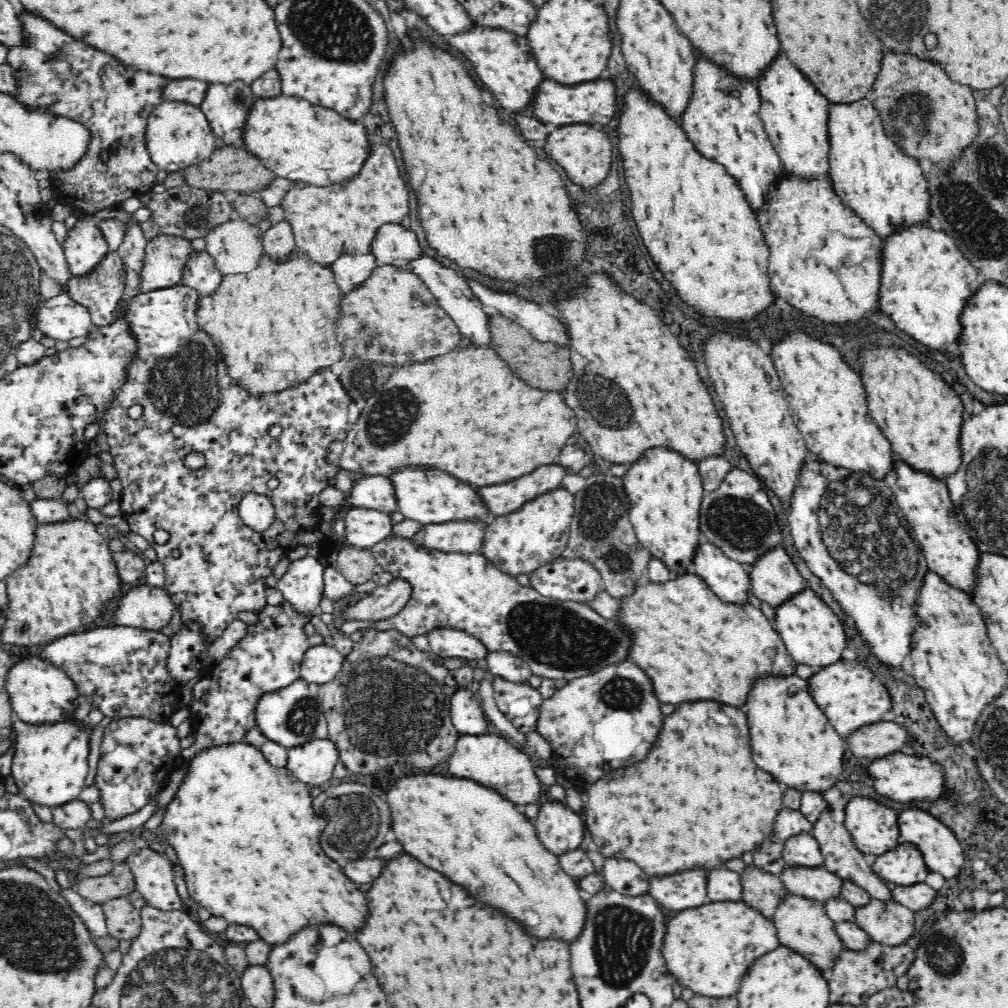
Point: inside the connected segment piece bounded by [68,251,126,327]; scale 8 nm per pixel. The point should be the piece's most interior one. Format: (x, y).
(100, 291)

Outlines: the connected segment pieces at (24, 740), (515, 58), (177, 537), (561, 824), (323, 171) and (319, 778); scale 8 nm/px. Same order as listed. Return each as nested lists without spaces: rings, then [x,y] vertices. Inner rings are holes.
[[[14,718],[16,748],[11,775],[26,805],[55,809],[79,799],[88,778],[89,736],[68,723],[34,725]]]
[[[473,23],[462,32],[446,34],[446,44],[462,54],[472,66],[476,78],[496,96],[496,100],[508,110],[526,110],[530,102],[530,92],[534,92],[534,84],[542,78],[542,72],[534,64],[534,56],[530,56],[530,46],[526,38],[512,32],[509,28],[486,26]]]
[[[187,285],[146,292],[137,296],[136,303],[133,304],[132,314],[129,316],[129,324],[132,324],[133,331],[137,333],[141,348],[136,358],[134,358],[136,362],[132,366],[132,376],[129,378],[129,383],[125,384],[124,391],[119,396],[120,399],[113,404],[113,410],[109,412],[109,418],[102,423],[102,428],[107,436],[107,443],[111,448],[109,453],[113,456],[113,465],[117,471],[117,478],[123,486],[123,496],[119,502],[121,504],[122,516],[127,520],[131,530],[141,534],[152,543],[157,552],[157,560],[165,566],[167,579],[163,589],[174,602],[184,629],[192,632],[196,631],[203,639],[203,643],[209,647],[214,640],[224,634],[224,630],[234,620],[239,620],[238,614],[242,614],[242,612],[258,614],[268,606],[266,603],[266,590],[268,590],[269,586],[266,584],[266,580],[272,576],[274,566],[280,560],[288,558],[288,554],[296,547],[296,542],[298,542],[296,538],[302,532],[316,533],[318,531],[318,524],[322,521],[322,508],[324,508],[324,505],[320,502],[320,494],[328,486],[334,486],[336,478],[338,478],[338,472],[342,472],[341,465],[336,464],[335,461],[332,464],[326,463],[325,457],[328,454],[330,455],[328,445],[334,440],[345,440],[346,434],[354,428],[354,425],[359,420],[361,411],[356,406],[353,397],[345,389],[345,385],[341,383],[340,376],[337,376],[330,370],[317,372],[302,387],[294,387],[266,399],[251,398],[244,389],[235,387],[234,383],[230,383],[230,377],[225,374],[222,356],[218,354],[218,349],[214,347],[212,339],[198,324],[197,312],[201,298],[200,292]],[[274,424],[280,424],[283,428],[281,435],[277,438],[270,437],[268,434],[268,429]],[[192,453],[204,456],[204,466],[202,468],[192,470],[184,464],[186,456]],[[249,492],[265,494],[274,505],[274,520],[272,520],[271,525],[266,530],[254,530],[239,517],[239,502]],[[156,530],[166,530],[168,532],[169,539],[164,544],[154,542],[154,532]]]
[[[549,798],[539,807],[534,823],[545,847],[558,855],[578,848],[586,830],[578,812]]]
[[[284,94],[278,98],[258,98],[255,104],[248,116],[243,145],[270,164],[278,177],[319,187],[345,183],[344,180],[362,172],[364,162],[372,154],[362,122],[344,118],[332,108]]]
[[[329,738],[313,740],[289,748],[285,767],[300,782],[310,787],[324,788],[332,778],[338,759],[338,750]]]

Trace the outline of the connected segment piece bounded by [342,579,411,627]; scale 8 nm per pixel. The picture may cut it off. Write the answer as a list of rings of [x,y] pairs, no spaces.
[[[394,579],[390,584],[378,584],[368,597],[345,608],[342,618],[346,622],[372,622],[372,627],[387,619],[392,619],[406,600],[411,598],[411,586],[404,579]]]

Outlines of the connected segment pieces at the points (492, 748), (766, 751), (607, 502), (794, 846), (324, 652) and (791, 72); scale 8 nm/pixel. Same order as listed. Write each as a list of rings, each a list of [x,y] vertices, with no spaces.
[[[493,734],[484,736],[460,735],[456,754],[448,764],[448,770],[454,778],[468,778],[480,782],[482,786],[508,796],[508,800],[522,804],[536,803],[544,794],[545,788],[539,783],[534,773],[531,760],[524,752],[516,750],[508,741]]]
[[[766,680],[766,684],[750,696],[748,716],[754,760],[776,782],[801,793],[823,793],[842,779],[844,750],[848,744],[844,744],[842,736],[810,696],[808,680]]]
[[[600,469],[585,478],[586,487],[574,495],[575,511],[571,518],[570,540],[566,556],[588,557],[601,572],[605,590],[616,599],[632,596],[646,579],[650,551],[642,546],[629,519],[631,502],[625,491],[625,480]]]
[[[813,835],[793,836],[785,844],[783,859],[788,867],[818,868],[823,866],[823,854]]]
[[[327,645],[310,647],[301,666],[301,679],[320,686],[332,682],[343,667],[345,657]]]
[[[780,50],[776,58],[763,66],[755,77],[761,100],[759,115],[774,149],[780,156],[782,167],[788,173],[802,177],[818,177],[826,174],[827,167],[827,108],[830,102],[824,94],[814,88],[814,84],[800,72],[800,68],[786,58]]]

